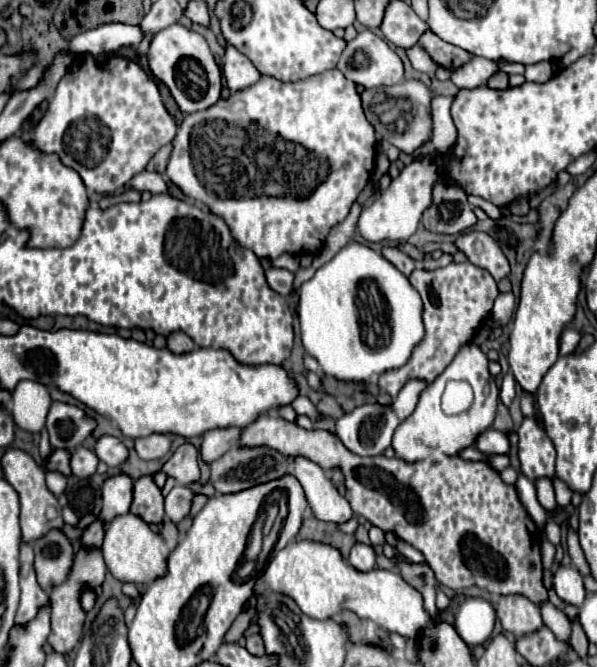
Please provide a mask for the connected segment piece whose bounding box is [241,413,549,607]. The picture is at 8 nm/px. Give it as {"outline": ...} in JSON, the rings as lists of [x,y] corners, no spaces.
{"outline":[[[263,413],[257,421],[247,425],[241,433],[241,445],[249,447],[271,447],[283,455],[295,457],[301,453],[325,469],[339,469],[345,477],[345,499],[349,501],[355,515],[363,515],[371,525],[383,529],[385,533],[395,533],[401,541],[413,545],[423,553],[435,577],[441,585],[451,589],[481,587],[495,595],[523,595],[537,607],[545,603],[547,589],[543,585],[543,565],[541,565],[541,535],[529,513],[519,501],[517,489],[507,485],[499,473],[487,461],[465,461],[461,457],[443,457],[437,463],[407,463],[401,457],[361,457],[351,453],[335,433],[325,429],[305,431],[297,423],[285,421],[279,415]]]}

